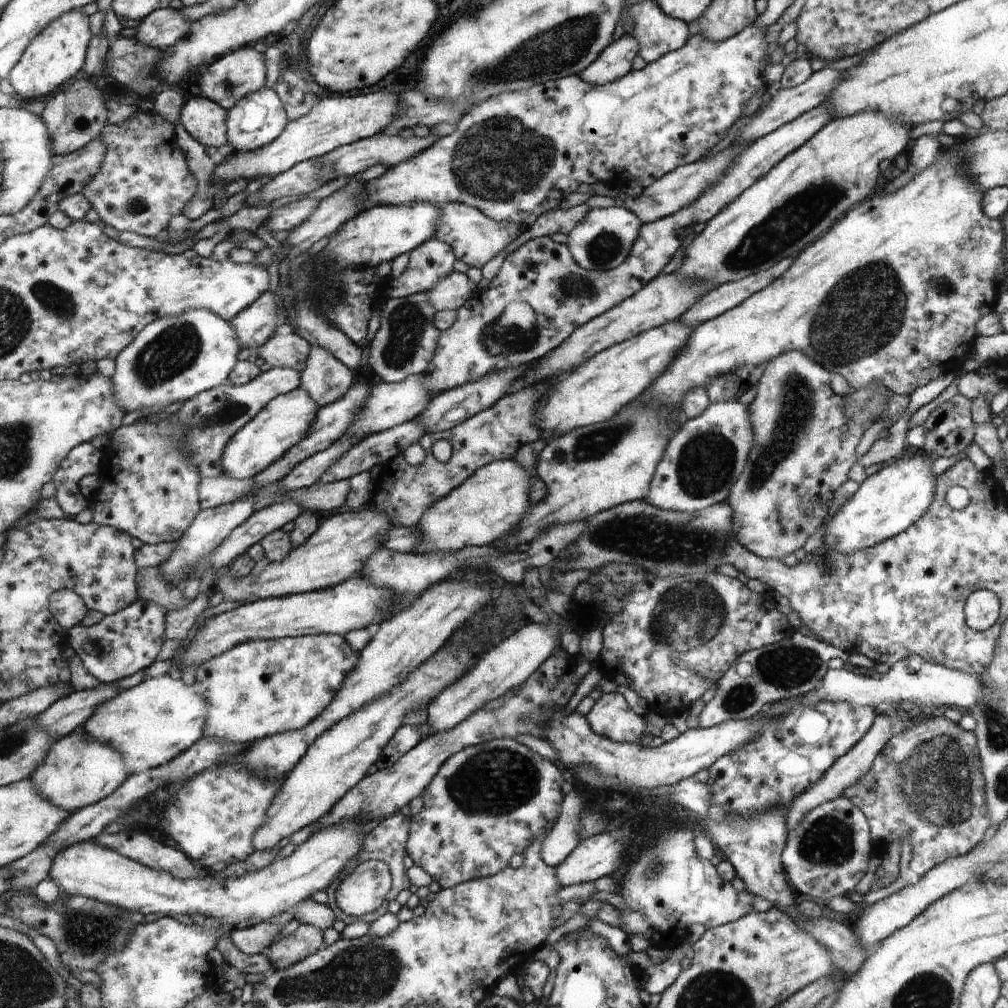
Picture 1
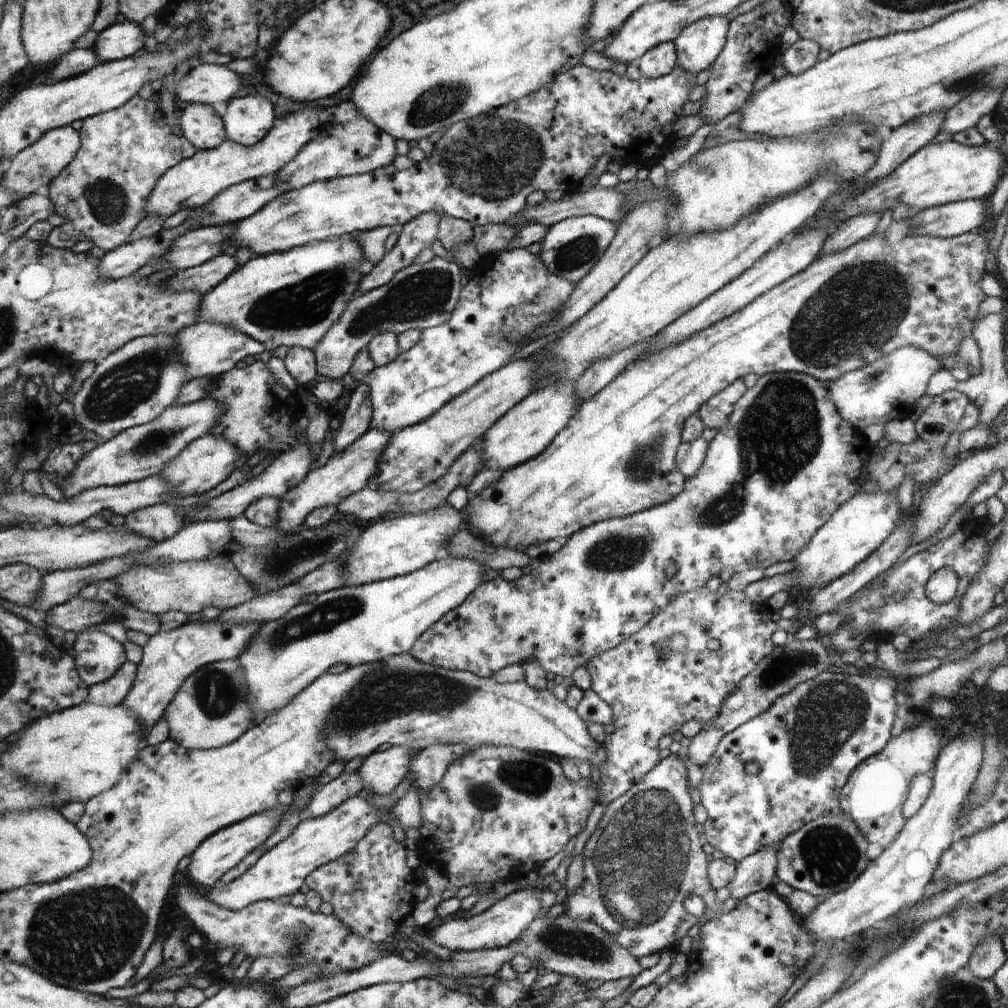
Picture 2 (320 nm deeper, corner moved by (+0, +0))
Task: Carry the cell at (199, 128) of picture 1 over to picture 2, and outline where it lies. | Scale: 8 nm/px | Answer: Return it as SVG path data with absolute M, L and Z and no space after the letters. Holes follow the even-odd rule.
M190 103L180 119L182 137L196 150L212 150L221 146L228 138L225 132L222 109L213 105Z

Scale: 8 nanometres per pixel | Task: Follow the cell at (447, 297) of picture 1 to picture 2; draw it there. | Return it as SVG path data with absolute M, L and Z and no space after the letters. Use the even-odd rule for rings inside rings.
M435 255L429 262L416 263L403 268L393 276L390 282L381 287L366 293L356 294L345 308L338 323L334 324L332 330L321 338L320 344L313 348L320 376L322 378L343 377L349 372L356 354L366 347L378 333L386 332L399 335L410 329L423 331L428 327L444 324L451 317L459 299L459 292L462 288L460 271L461 268L455 262L446 261L446 259Z

